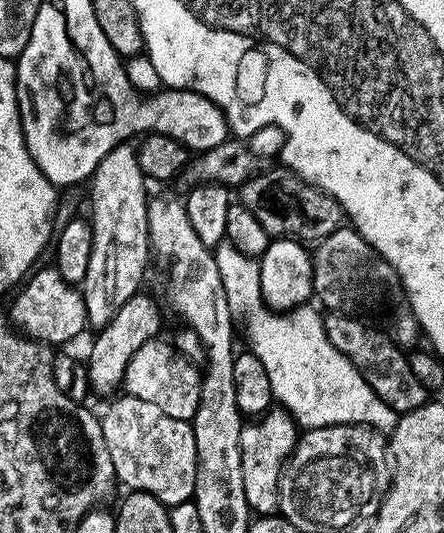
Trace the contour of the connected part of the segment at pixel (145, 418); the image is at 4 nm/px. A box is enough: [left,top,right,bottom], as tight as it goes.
[101,394,198,508]

